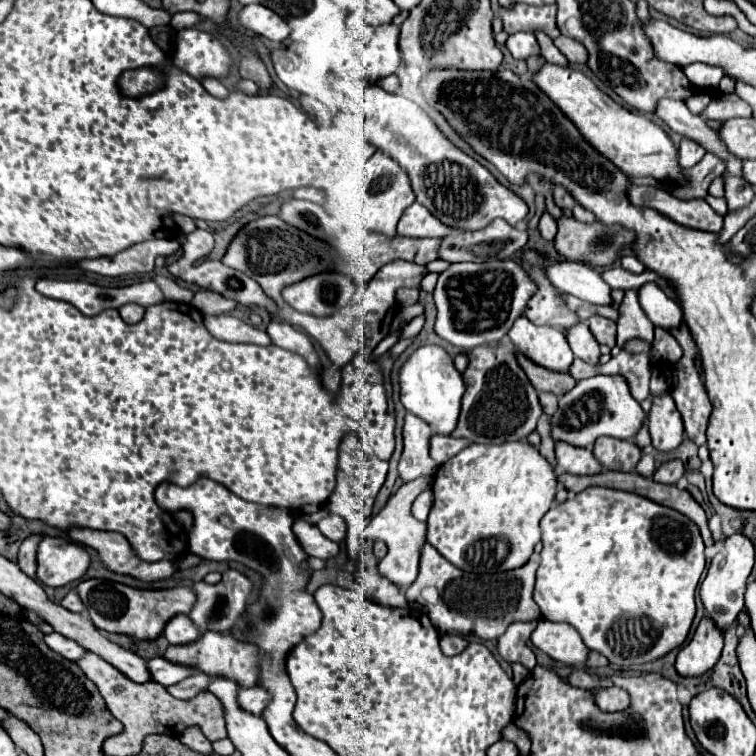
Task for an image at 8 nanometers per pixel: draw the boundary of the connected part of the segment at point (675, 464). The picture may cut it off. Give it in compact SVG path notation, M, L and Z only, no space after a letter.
M675 459L675 461L663 463L663 465L655 471L653 481L663 483L663 485L675 485L683 475L685 475L685 467L683 467L683 463L681 463L679 459Z

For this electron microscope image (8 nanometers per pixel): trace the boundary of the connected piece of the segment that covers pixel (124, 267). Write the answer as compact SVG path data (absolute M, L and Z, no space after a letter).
M151 239L137 243L113 257L81 261L77 263L77 267L109 277L119 277L129 273L149 273L155 269L157 257L171 257L179 247L181 245L177 239Z

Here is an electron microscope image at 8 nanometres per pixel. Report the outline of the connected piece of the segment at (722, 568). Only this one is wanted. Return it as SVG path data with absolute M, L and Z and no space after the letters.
M741 533L731 535L731 537L725 539L725 551L723 551L723 553L717 553L717 555L713 557L711 567L709 567L709 571L707 571L707 577L705 577L705 581L701 583L699 595L701 595L703 607L705 607L707 615L709 615L711 619L715 619L715 627L721 629L721 631L723 631L727 625L735 623L739 611L745 609L743 593L745 593L747 579L749 579L749 575L751 575L753 559L755 559L755 553L753 553L751 541L749 541L745 535L741 535Z

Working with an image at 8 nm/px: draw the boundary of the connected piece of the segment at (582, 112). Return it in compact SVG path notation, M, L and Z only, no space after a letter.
M545 63L533 75L533 81L563 111L563 115L577 125L585 141L591 143L603 157L609 157L609 161L625 175L629 177L651 175L657 181L665 179L679 181L681 167L677 161L677 149L673 147L671 139L657 123L653 123L645 115L633 113L623 105L615 103L589 77L585 77L577 69Z

